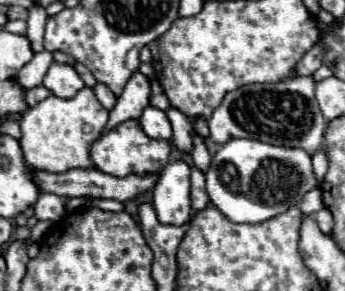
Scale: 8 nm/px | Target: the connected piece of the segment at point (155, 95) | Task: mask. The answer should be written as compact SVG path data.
M156 78L152 80L150 104L156 106L156 108L160 108L160 110L168 110L170 108L170 102L168 102L168 98L166 98L166 94L164 94L164 90L162 90L162 86L160 86L160 82Z

